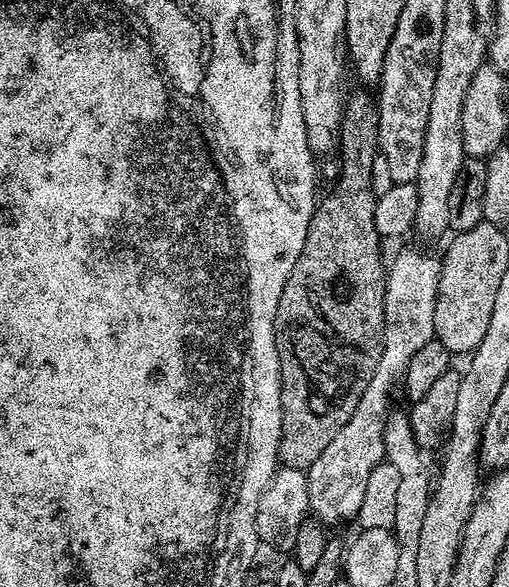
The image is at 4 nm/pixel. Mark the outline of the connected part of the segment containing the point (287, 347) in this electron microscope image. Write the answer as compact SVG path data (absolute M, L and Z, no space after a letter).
M360 88L357 94L349 93L344 104L344 116L340 121L340 136L338 139L338 155L340 154L340 175L336 178L336 187L328 195L321 197L316 204L316 210L310 220L310 228L306 232L306 244L302 244L302 252L286 280L286 288L282 288L282 300L278 300L278 312L274 316L274 340L278 348L280 361L280 387L282 388L282 440L280 441L281 467L289 466L295 470L307 472L310 464L322 456L322 451L330 445L330 440L338 436L338 428L354 416L354 408L358 408L358 400L362 400L362 392L366 392L366 384L370 384L370 376L374 376L374 368L378 368L378 360L384 347L384 279L386 277L386 262L382 257L380 237L374 228L374 204L377 194L372 191L370 171L374 168L374 160L380 153L380 137L378 136L377 99L367 94L367 89Z

